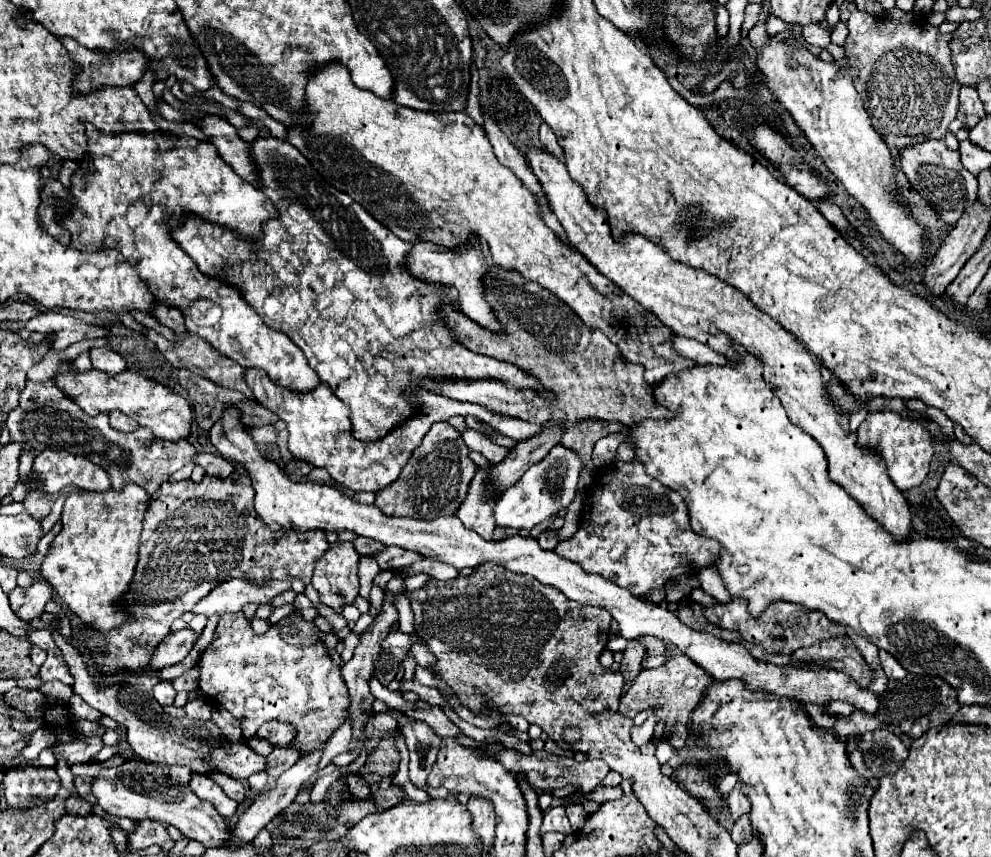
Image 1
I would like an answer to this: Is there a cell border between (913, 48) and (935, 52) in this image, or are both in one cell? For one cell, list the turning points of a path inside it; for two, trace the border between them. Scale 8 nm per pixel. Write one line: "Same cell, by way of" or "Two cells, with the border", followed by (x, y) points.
Same cell, by way of (930, 44)

